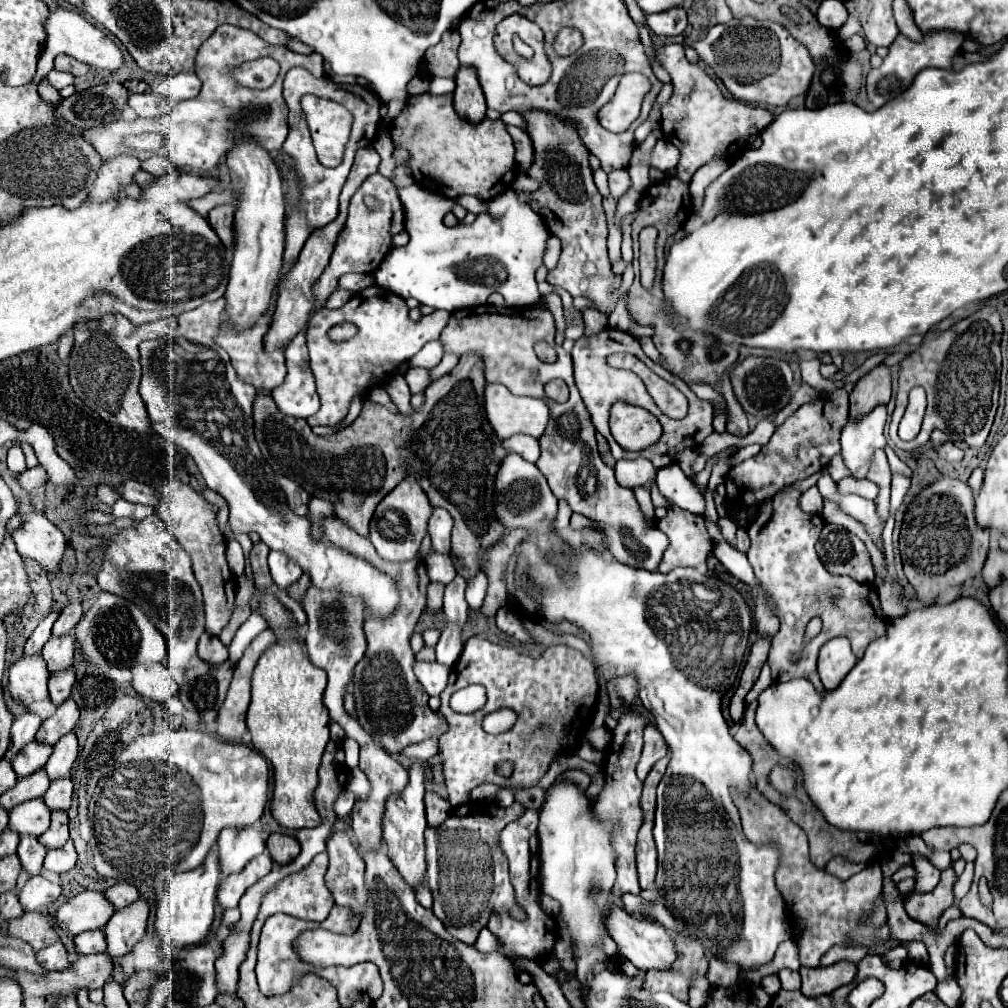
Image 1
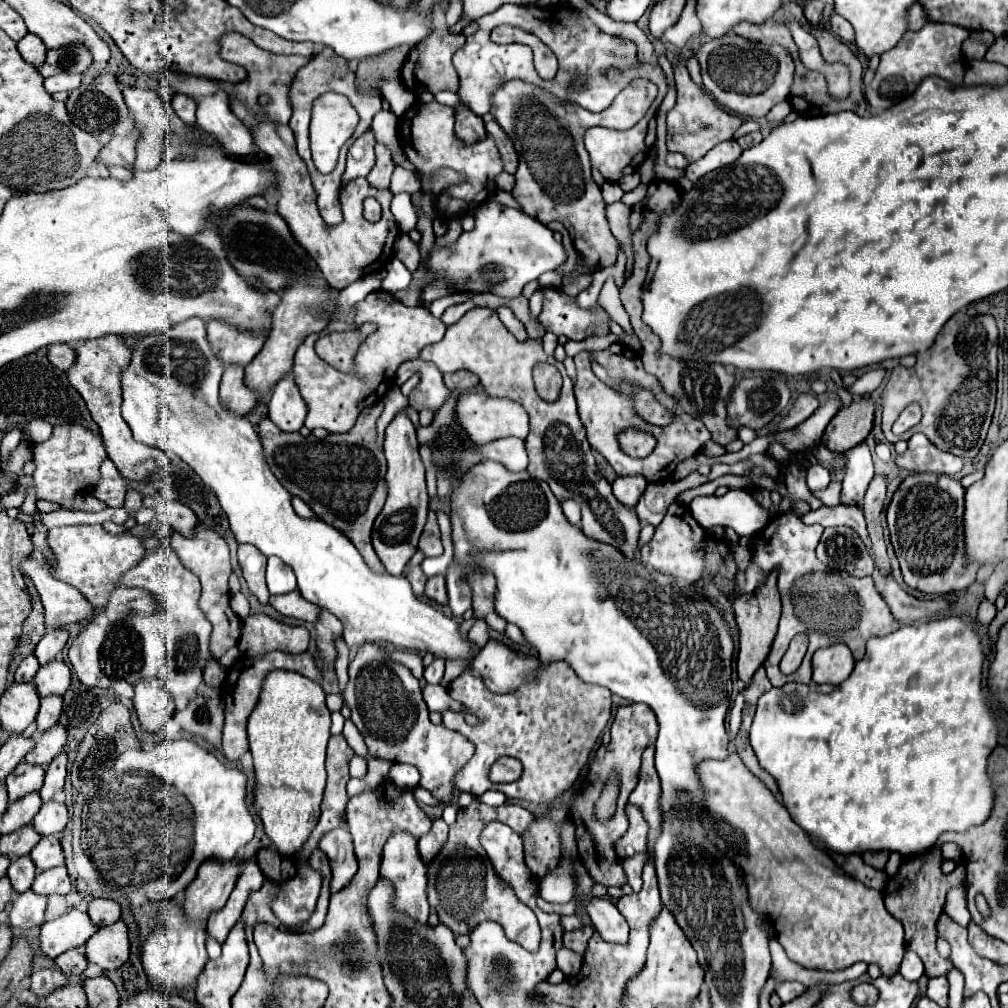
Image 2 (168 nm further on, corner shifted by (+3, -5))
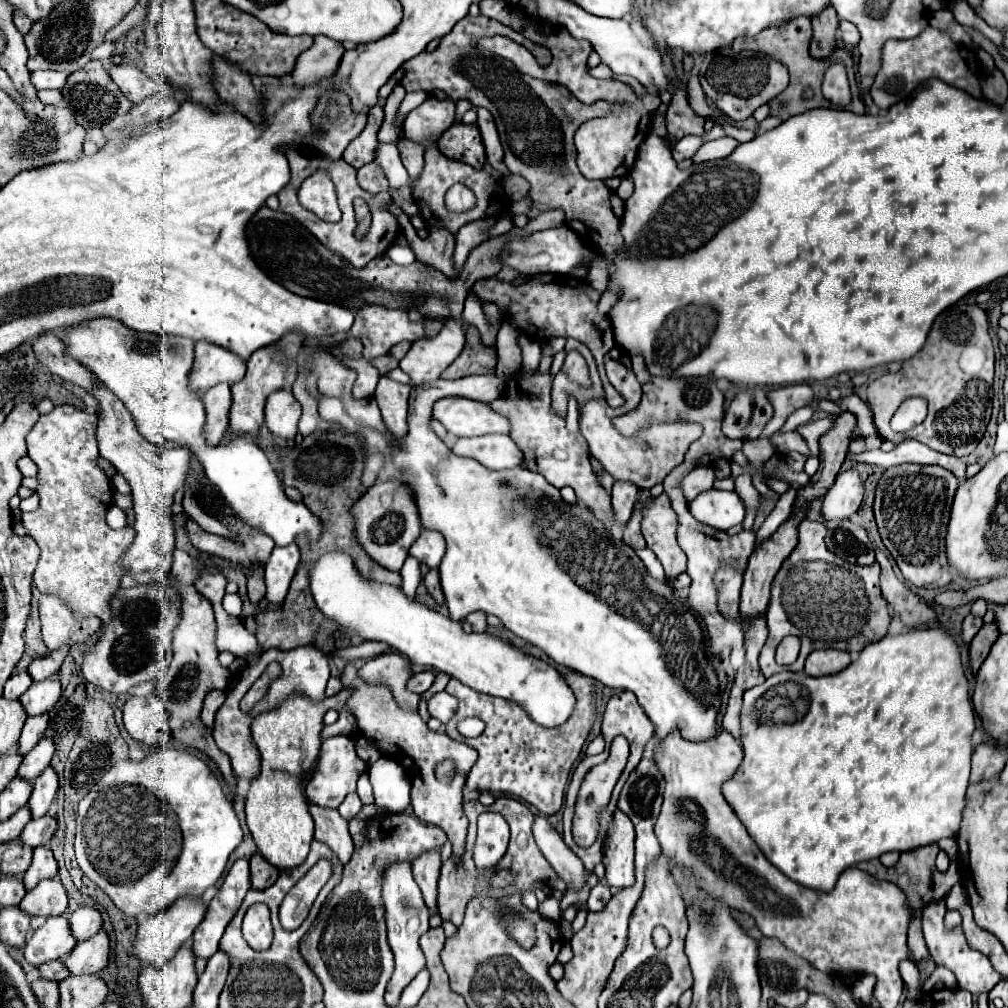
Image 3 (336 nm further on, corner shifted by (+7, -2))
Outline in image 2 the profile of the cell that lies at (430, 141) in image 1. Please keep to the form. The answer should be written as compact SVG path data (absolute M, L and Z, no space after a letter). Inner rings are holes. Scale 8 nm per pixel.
M429 102L429 104L415 104L399 118L397 124L397 136L401 142L401 148L405 156L413 162L419 174L431 176L441 168L453 168L455 172L465 176L465 182L447 186L445 192L451 198L461 198L465 202L475 202L481 204L489 200L491 186L495 186L495 178L503 172L503 160L501 154L495 146L495 140L487 136L481 142L475 144L465 144L455 136L455 110L451 106L439 104L439 102ZM411 148L413 152L409 152Z

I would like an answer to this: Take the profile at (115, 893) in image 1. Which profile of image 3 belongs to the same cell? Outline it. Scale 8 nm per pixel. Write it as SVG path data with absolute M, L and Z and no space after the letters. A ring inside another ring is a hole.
M79 907L77 911L73 911L73 915L69 917L69 927L71 927L71 935L75 935L75 941L81 943L89 937L93 937L103 925L101 913L91 909L91 907Z

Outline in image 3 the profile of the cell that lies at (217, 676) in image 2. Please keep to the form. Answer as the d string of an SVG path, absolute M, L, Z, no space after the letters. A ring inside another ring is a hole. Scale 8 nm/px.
M213 690L213 693L209 693L209 697L205 698L201 721L203 721L209 729L213 729L213 717L215 717L217 710L224 703L225 699L226 693L222 690Z

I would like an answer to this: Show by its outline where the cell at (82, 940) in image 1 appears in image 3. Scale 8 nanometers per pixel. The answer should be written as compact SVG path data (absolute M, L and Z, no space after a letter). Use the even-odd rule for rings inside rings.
M61 961L43 963L43 965L39 965L37 969L39 969L39 973L41 973L43 979L53 979L53 981L57 981L57 983L69 975L69 971L65 969L65 965L63 965Z

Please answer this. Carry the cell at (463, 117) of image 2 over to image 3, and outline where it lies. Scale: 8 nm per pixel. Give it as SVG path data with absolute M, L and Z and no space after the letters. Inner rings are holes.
M451 125L437 141L437 149L455 161L463 161L473 167L485 165L485 147L481 133L475 125Z

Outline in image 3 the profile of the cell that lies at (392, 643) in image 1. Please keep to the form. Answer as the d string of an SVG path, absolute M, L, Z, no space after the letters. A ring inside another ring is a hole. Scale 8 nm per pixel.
M347 663L343 675L341 675L343 687L355 687L351 693L347 707L353 711L359 729L363 735L373 741L373 745L379 749L381 755L387 755L391 759L397 759L411 779L411 805L415 811L415 817L421 819L423 823L441 827L451 845L453 845L453 855L463 857L465 851L465 837L467 837L467 827L469 821L463 813L463 785L467 779L467 771L475 765L477 751L461 741L453 741L447 733L443 731L431 731L427 723L419 717L419 713L407 713L399 709L395 703L391 691L383 685L367 685L357 677L357 667L355 663ZM451 759L457 765L457 773L451 783L441 783L435 779L435 761Z

